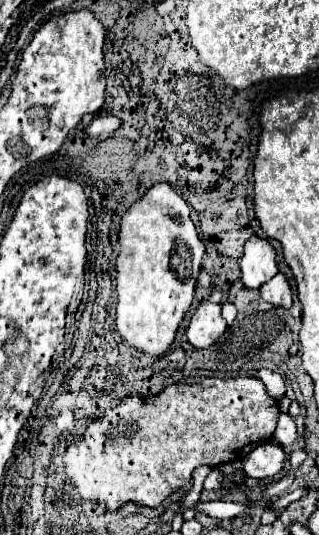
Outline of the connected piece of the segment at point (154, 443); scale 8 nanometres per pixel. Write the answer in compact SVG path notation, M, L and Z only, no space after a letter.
M198 377L194 383L174 383L166 389L162 389L158 395L146 399L140 393L130 393L120 405L116 407L106 407L96 419L90 421L90 425L86 427L86 431L82 433L82 479L76 481L76 491L78 495L82 495L82 501L90 501L90 503L100 503L104 505L108 511L118 511L122 505L126 503L136 503L136 505L144 505L144 507L158 507L160 503L164 503L170 495L178 493L180 489L184 489L186 485L192 483L192 471L200 465L208 465L208 467L218 467L222 463L230 463L234 459L242 459L246 457L254 447L266 443L272 439L272 433L276 429L276 421L278 421L278 403L266 393L266 387L260 379L254 377L226 377L226 379L216 379L216 377Z

